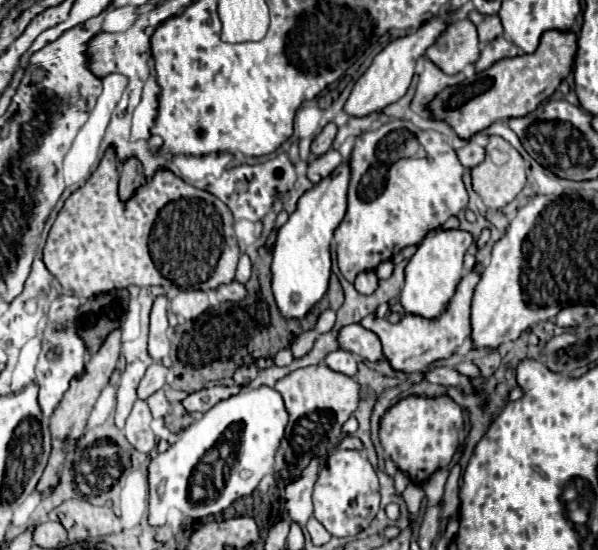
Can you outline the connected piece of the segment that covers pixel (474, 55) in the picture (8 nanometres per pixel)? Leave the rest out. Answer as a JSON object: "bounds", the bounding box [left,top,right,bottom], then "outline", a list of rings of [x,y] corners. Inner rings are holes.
{"bounds":[426,18,478,74],"outline":[[[454,18],[444,34],[426,50],[426,58],[444,74],[462,72],[466,64],[478,60],[478,54],[478,34],[468,18]]]}

